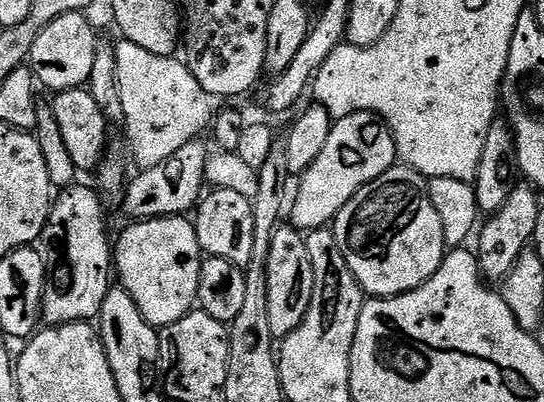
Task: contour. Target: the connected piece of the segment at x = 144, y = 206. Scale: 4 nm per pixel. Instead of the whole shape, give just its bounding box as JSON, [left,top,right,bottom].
[122,138,209,221]

